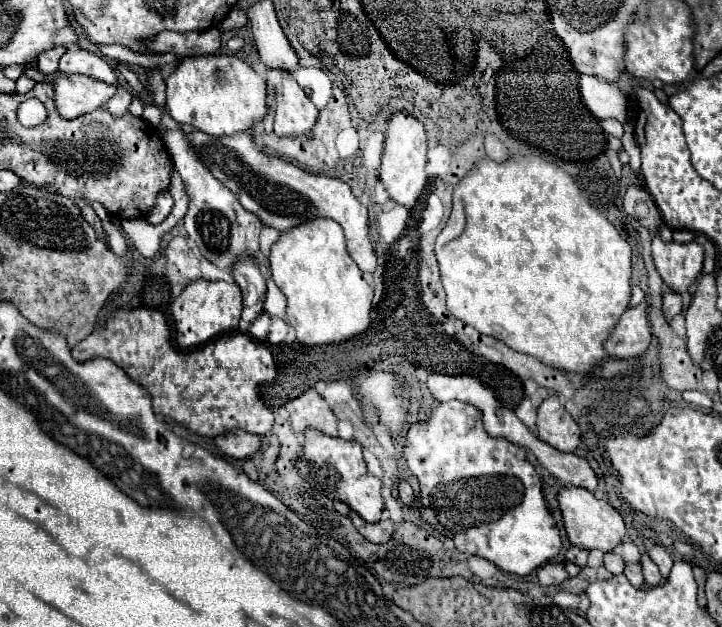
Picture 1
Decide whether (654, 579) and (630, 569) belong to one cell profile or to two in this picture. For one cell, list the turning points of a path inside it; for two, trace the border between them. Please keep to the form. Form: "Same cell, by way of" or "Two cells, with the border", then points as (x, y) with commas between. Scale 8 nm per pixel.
Two cells, with the border (640, 563), (640, 565), (642, 566), (645, 586)

